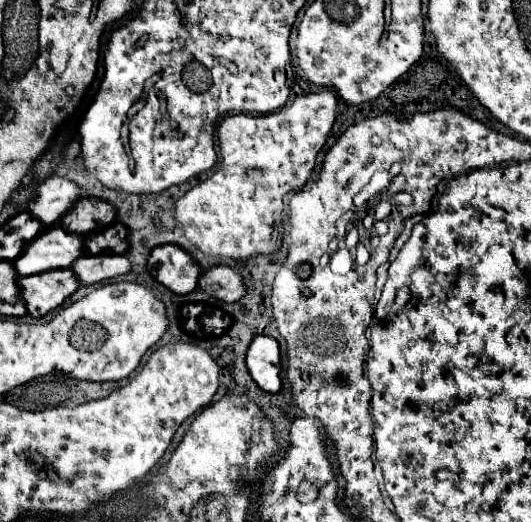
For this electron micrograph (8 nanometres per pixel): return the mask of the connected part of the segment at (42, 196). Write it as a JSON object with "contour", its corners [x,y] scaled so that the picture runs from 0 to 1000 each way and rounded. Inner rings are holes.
{"contour":[[[98,335],[72,354],[68,377],[53,389],[53,408],[83,435],[94,435],[151,381],[151,374],[151,362],[143,362],[136,347]]]}

